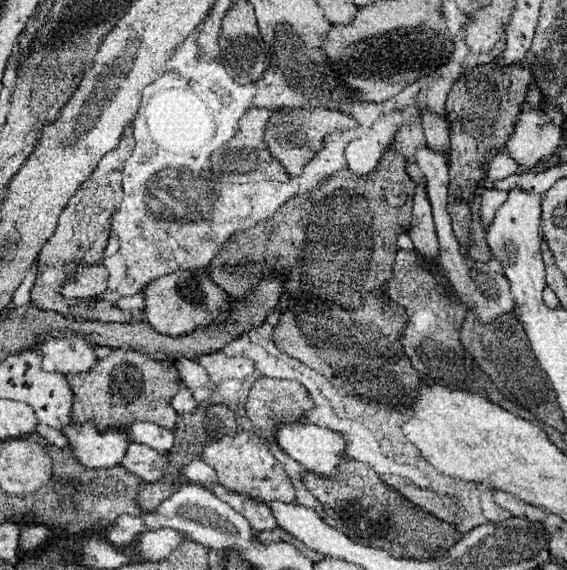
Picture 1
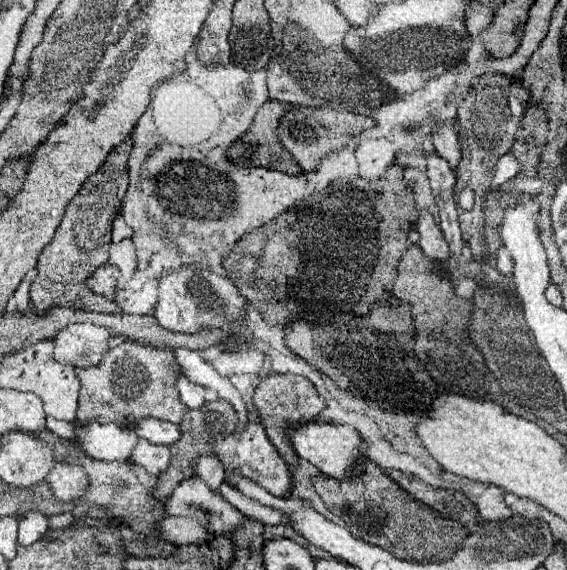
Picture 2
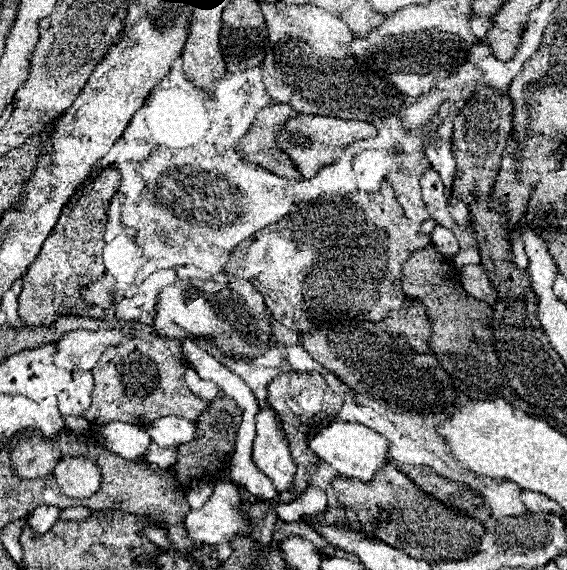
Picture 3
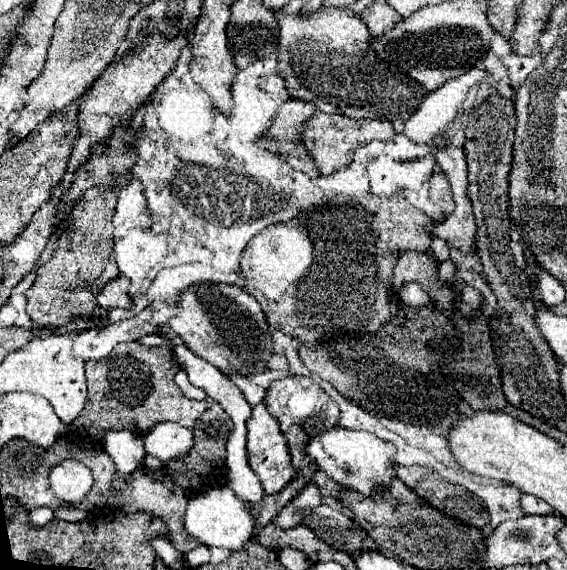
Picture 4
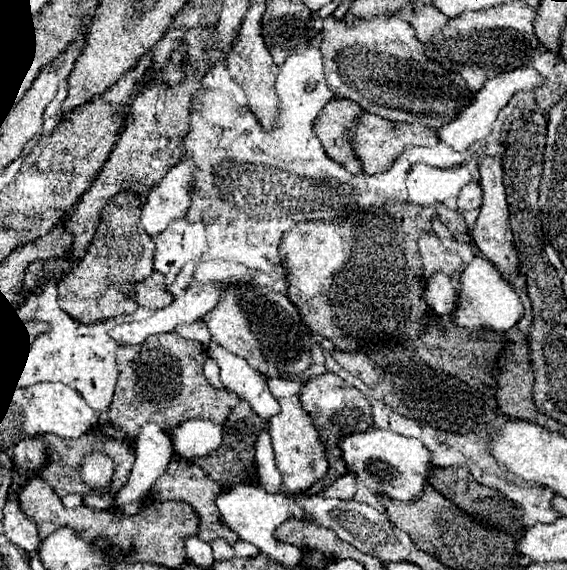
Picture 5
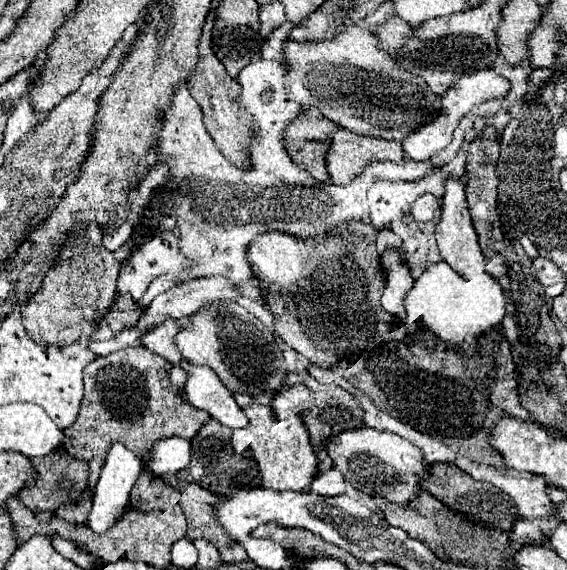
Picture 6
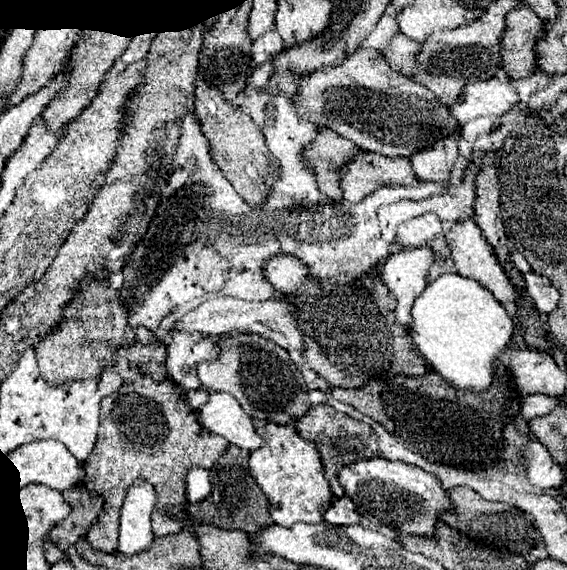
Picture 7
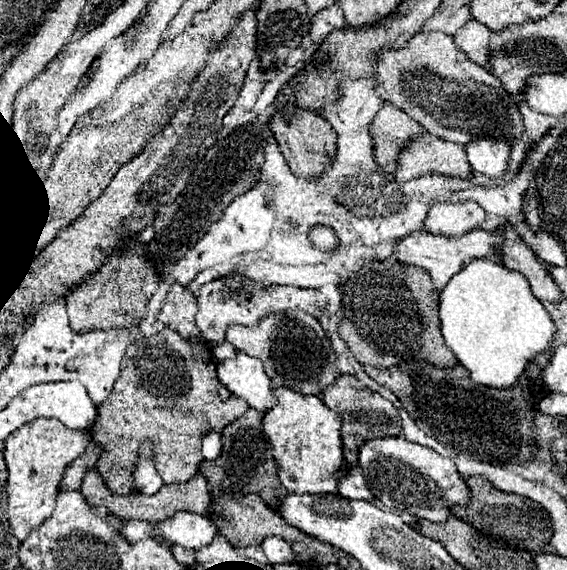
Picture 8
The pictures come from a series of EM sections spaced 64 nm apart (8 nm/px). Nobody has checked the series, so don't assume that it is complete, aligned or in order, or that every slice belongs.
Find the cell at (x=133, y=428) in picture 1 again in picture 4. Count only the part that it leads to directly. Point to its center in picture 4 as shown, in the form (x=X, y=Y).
(x=167, y=440)

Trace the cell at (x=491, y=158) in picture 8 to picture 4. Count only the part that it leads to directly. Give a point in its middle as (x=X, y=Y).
(x=440, y=108)

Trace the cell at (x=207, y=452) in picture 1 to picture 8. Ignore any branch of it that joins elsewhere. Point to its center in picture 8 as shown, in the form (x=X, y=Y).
(x=305, y=438)

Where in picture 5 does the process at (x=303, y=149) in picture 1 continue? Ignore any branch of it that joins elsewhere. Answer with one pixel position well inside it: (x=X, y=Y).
(x=377, y=142)

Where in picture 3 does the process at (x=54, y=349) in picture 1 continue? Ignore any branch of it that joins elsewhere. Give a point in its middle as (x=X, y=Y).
(x=76, y=350)

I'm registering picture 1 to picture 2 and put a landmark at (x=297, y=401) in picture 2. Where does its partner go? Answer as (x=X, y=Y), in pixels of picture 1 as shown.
(x=295, y=406)

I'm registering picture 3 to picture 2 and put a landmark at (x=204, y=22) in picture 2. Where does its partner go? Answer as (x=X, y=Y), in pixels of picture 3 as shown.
(x=195, y=26)

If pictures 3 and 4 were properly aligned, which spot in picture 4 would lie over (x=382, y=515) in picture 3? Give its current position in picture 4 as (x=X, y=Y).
(x=373, y=519)

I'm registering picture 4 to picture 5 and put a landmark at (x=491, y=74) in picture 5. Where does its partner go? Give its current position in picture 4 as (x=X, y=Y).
(x=454, y=73)

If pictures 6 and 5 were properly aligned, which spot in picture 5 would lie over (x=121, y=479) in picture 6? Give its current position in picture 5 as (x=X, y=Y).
(x=153, y=464)

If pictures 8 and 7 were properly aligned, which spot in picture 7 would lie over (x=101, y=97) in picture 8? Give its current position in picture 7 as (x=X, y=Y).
(x=50, y=158)

